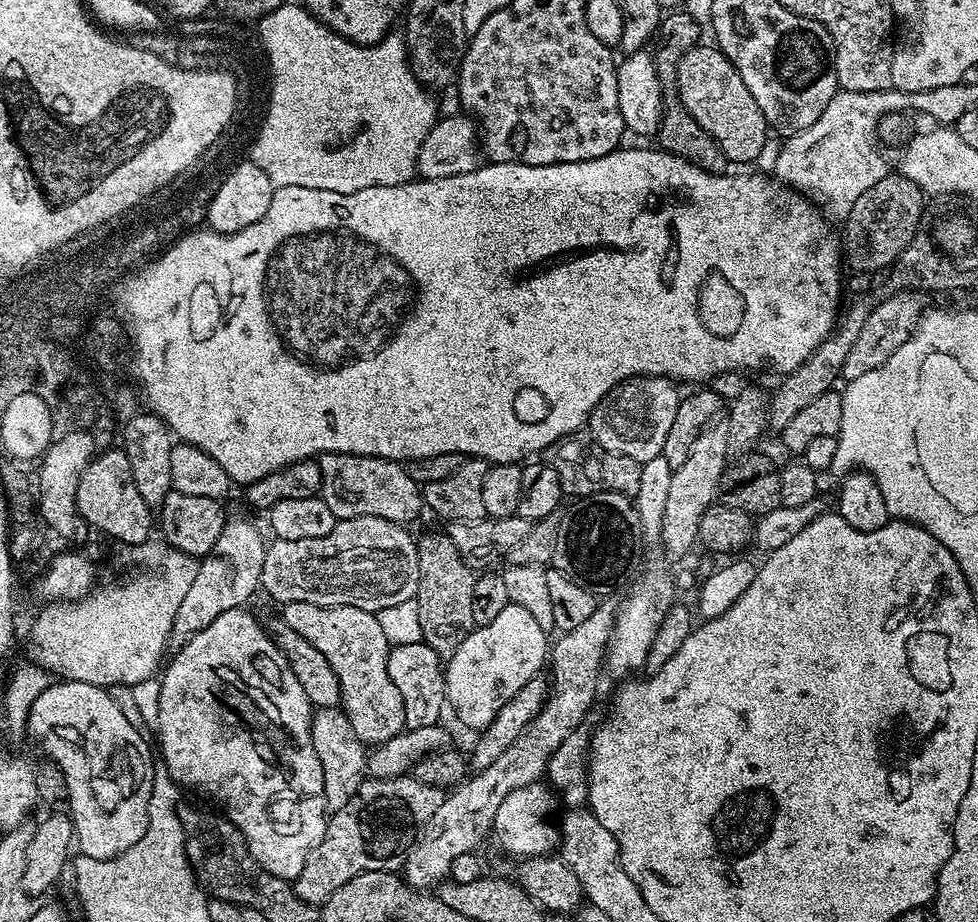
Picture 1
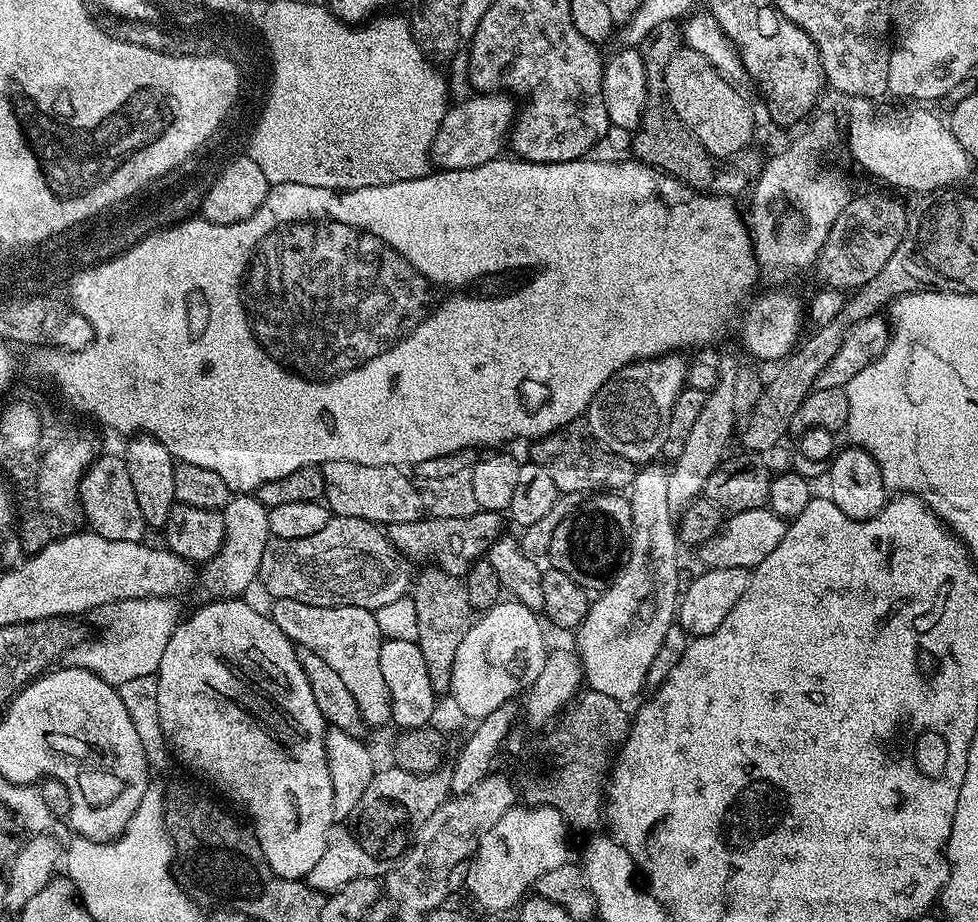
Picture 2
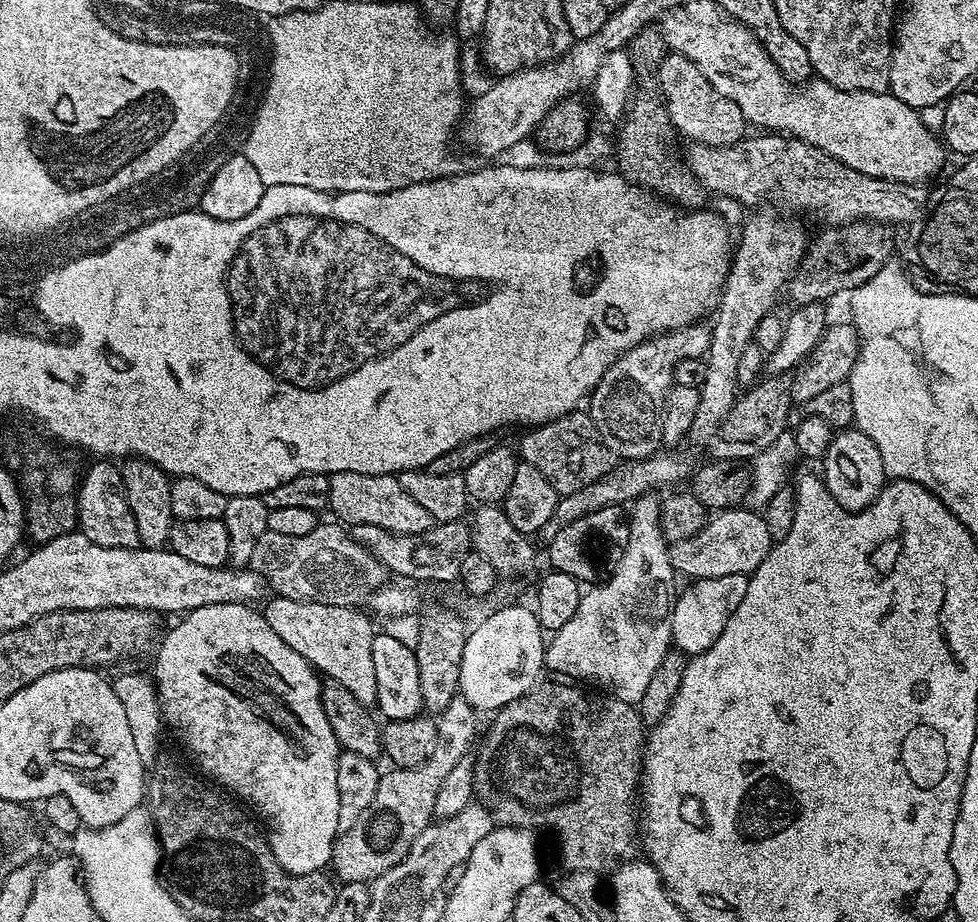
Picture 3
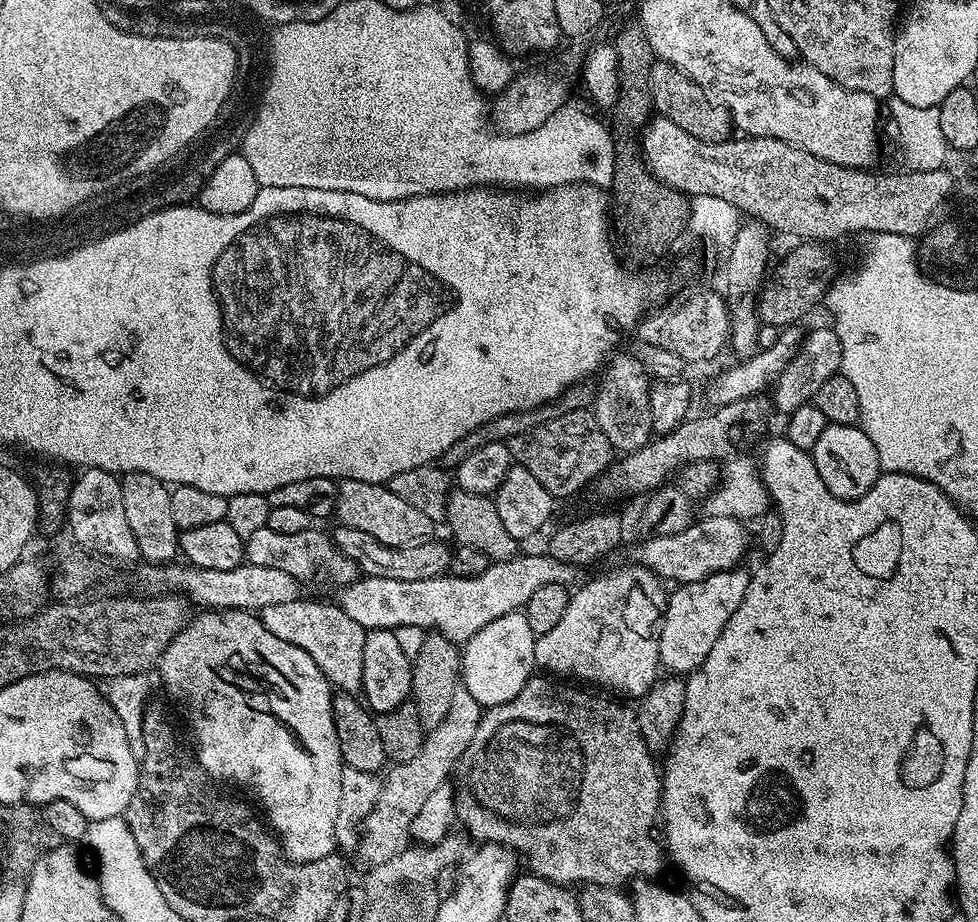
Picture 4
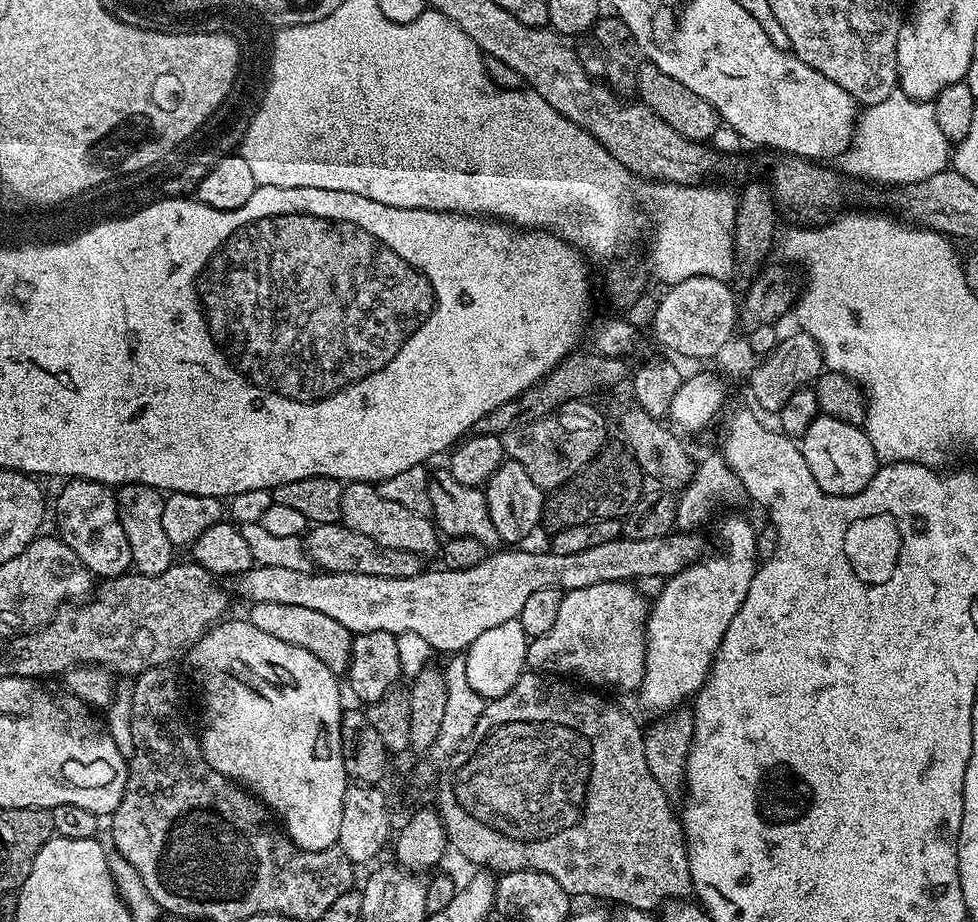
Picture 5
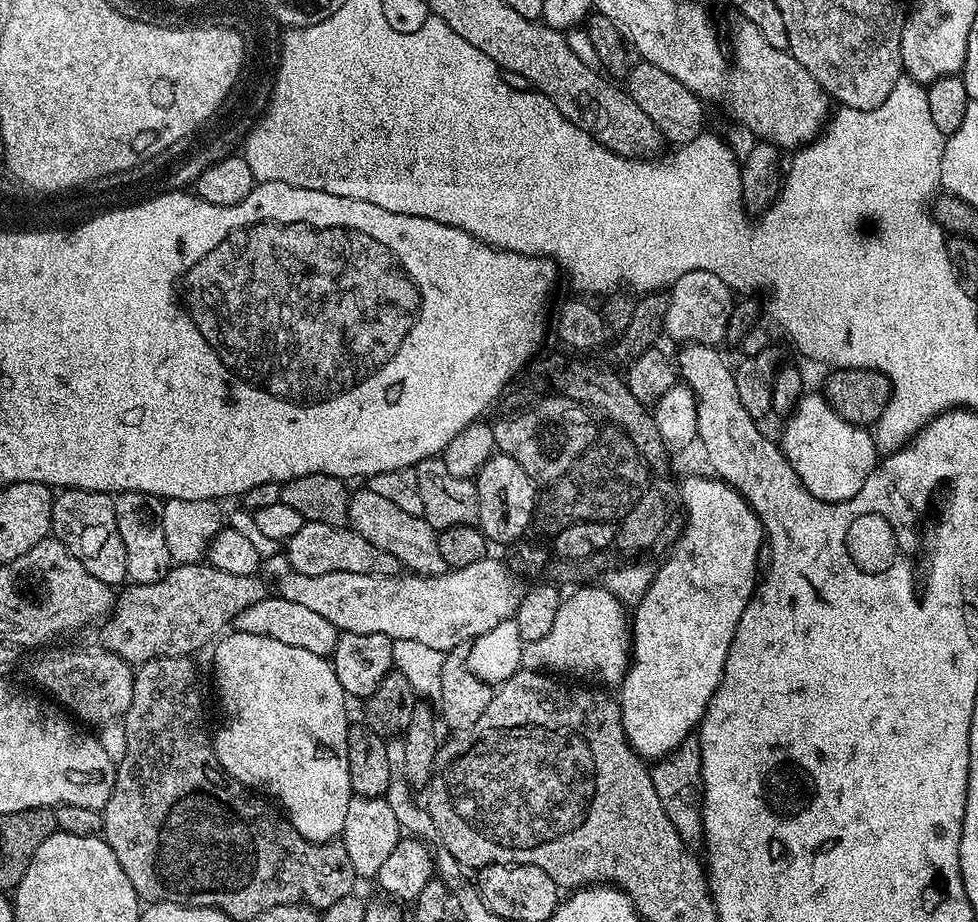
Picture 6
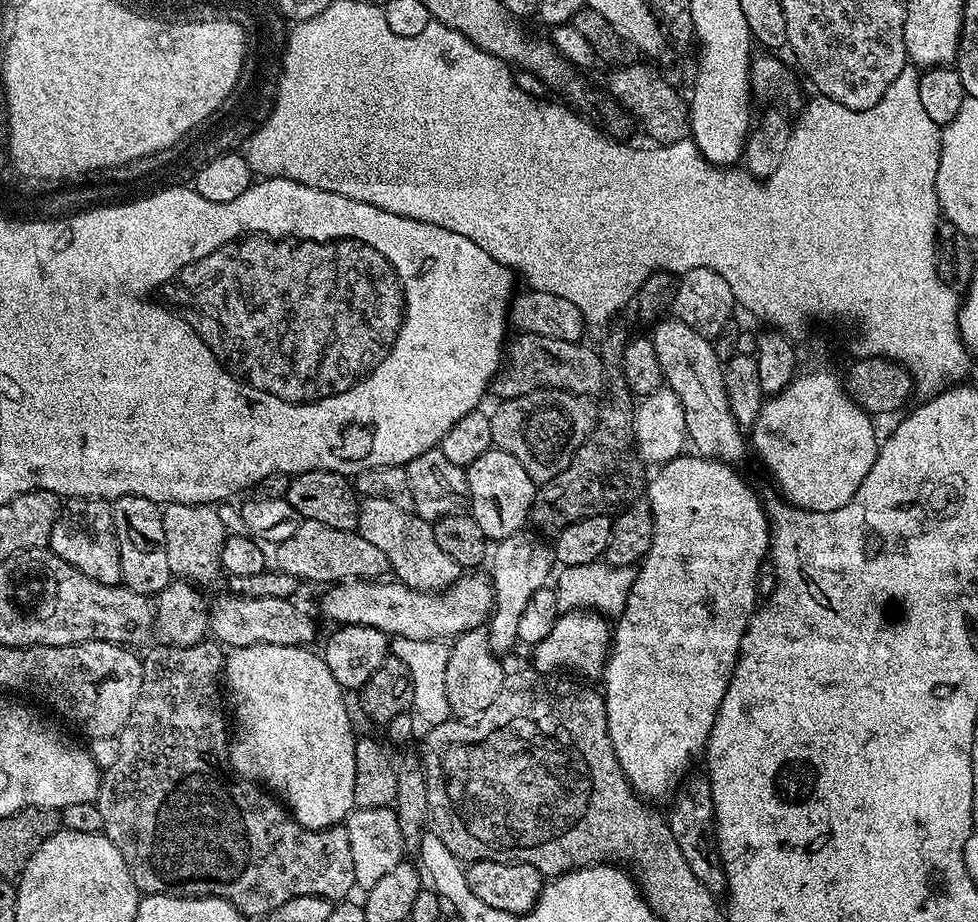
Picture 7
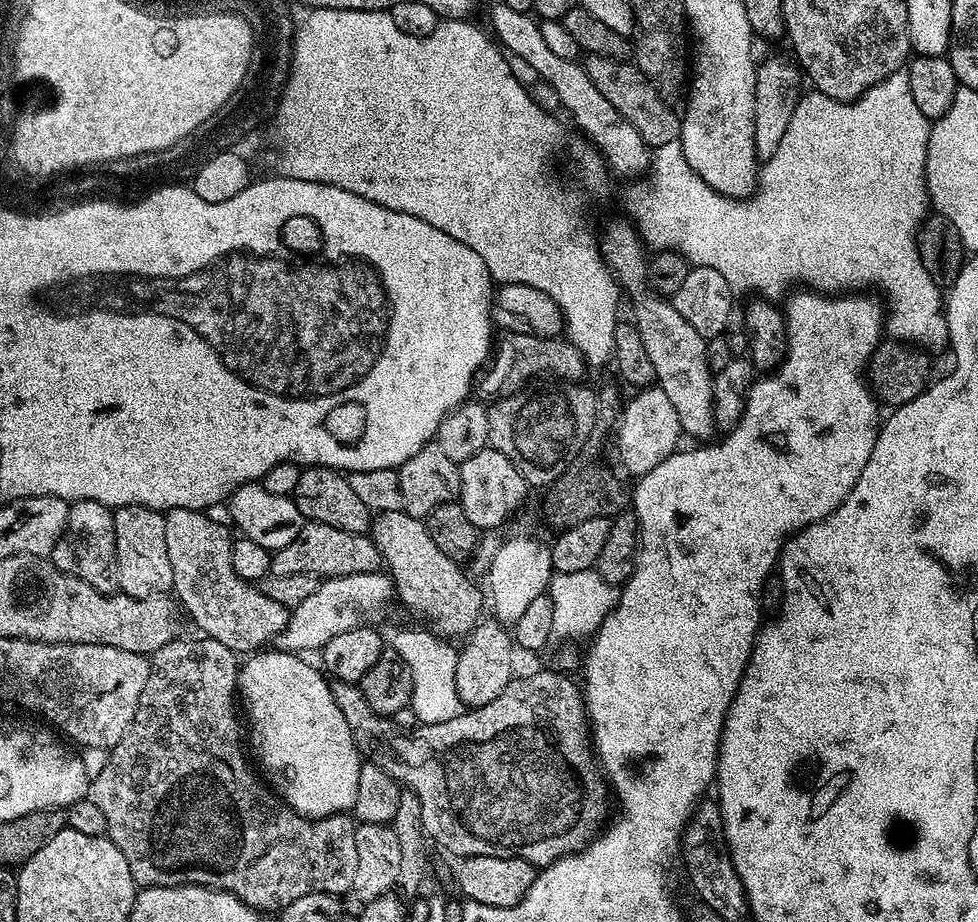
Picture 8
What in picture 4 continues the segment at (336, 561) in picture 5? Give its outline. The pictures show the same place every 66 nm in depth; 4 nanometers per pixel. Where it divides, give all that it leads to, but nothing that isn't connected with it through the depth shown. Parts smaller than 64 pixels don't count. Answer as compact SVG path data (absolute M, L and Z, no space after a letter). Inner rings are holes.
M343 526L337 529L336 536L334 535L336 549L346 554L346 558L353 560L364 576L394 578L398 582L422 582L422 578L442 576L451 569L453 549L447 548L442 541L436 540L437 538L422 540L419 544L408 544L405 548L395 548L378 542L378 538L373 538L362 530Z

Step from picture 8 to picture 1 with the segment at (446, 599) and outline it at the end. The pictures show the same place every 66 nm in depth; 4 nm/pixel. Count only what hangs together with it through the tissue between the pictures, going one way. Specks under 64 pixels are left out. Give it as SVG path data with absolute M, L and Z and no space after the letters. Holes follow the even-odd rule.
M337 452L320 453L318 463L322 470L319 497L326 502L326 506L330 506L330 514L334 514L337 520L369 516L408 526L419 514L420 508L422 512L425 507L421 485L410 478L403 463L377 456Z

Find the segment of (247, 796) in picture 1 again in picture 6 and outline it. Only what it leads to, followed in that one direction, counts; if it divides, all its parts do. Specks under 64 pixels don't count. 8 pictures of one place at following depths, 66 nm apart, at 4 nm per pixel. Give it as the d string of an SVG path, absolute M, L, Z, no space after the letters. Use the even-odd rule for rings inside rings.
M235 630L221 635L215 641L211 652L212 668L216 671L216 688L220 691L220 704L224 707L224 725L218 730L215 729L212 738L212 748L216 751L216 761L220 763L221 770L230 778L242 782L247 788L263 794L269 801L279 805L283 815L292 823L294 830L302 834L302 838L319 844L337 839L346 826L346 806L350 806L354 793L350 786L350 766L346 758L346 738L350 717L348 717L348 708L344 705L346 703L344 691L338 682L338 674L334 674L331 663L318 654L310 654L310 650L302 650L298 646L286 646L286 642L274 642L274 638L262 638L262 634L246 634Z

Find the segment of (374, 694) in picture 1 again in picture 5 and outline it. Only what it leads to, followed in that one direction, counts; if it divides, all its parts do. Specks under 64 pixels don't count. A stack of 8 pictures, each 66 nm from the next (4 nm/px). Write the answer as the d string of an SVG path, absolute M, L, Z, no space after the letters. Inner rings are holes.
M278 602L252 604L249 609L246 618L258 626L258 630L274 634L274 638L282 638L282 642L302 646L302 650L310 650L310 654L314 654L314 658L318 658L318 662L326 665L331 672L347 673L354 634L346 630L342 622L334 622L334 618L329 618L319 610L309 610L306 606L282 606Z

